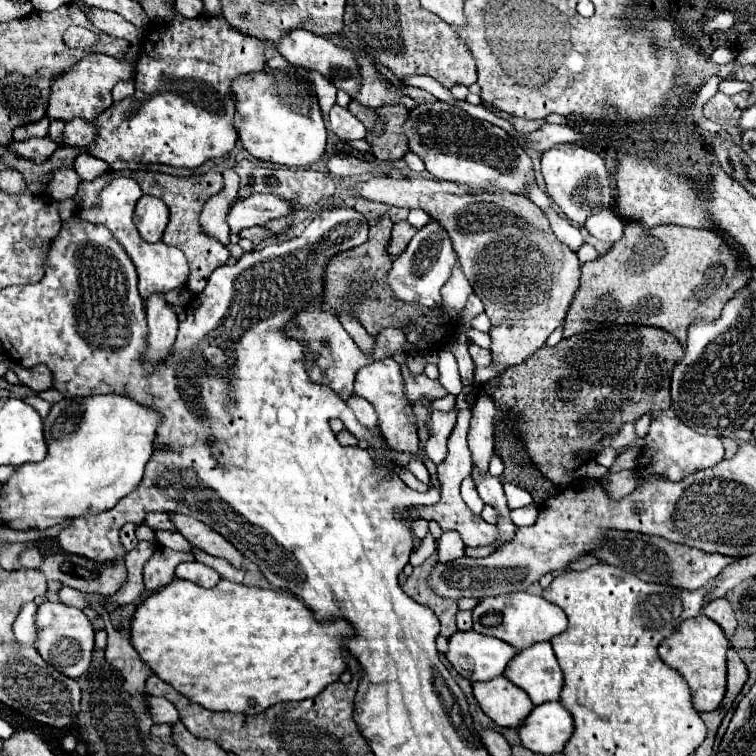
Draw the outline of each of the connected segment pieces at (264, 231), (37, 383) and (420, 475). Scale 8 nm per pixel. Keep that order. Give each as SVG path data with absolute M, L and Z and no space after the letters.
M262 226L248 228L248 230L240 232L240 238L248 238L248 240L252 240L254 244L260 244L260 242L264 242L264 240L268 240L268 238L272 238L272 236L274 236L274 234L272 234L268 228L262 228Z
M14 364L12 366L14 374L20 378L20 382L28 388L32 388L34 392L42 392L42 390L48 390L52 388L52 376L50 376L50 370L46 366L34 366L34 368L24 368L20 364Z
M410 462L410 464L408 464L408 470L410 470L420 482L424 482L424 484L430 482L430 474L428 474L428 470L426 470L426 466L424 466L422 462Z

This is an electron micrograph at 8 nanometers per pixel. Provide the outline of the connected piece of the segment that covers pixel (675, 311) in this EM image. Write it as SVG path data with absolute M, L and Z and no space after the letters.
M630 222L612 250L598 260L582 264L580 290L568 310L562 336L570 338L609 325L635 324L662 328L684 346L686 330L696 320L712 322L720 318L726 302L732 300L750 278L752 266L740 270L738 254L710 230L672 224L646 228L640 222Z

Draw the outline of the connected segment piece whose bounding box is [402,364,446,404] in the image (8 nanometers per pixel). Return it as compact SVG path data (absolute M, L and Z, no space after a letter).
M402 366L404 376L404 392L410 404L416 404L418 400L436 400L446 396L446 388L438 380L430 380L426 374L410 374L408 366Z

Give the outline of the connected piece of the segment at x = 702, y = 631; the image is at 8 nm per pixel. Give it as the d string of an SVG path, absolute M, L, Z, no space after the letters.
M704 614L684 620L674 632L660 644L658 656L672 670L680 672L692 692L692 706L696 712L712 712L720 706L726 692L726 652L730 648L728 638L716 622Z

